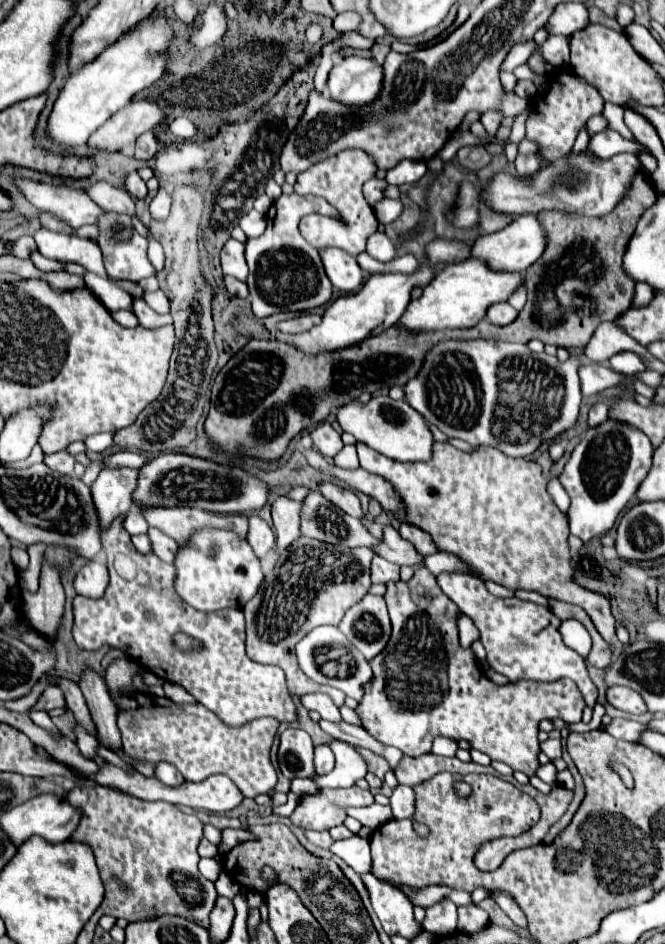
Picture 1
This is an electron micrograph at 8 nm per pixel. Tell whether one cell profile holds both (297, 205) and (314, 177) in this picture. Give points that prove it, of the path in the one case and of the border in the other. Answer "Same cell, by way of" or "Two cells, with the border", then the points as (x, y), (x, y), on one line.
Two cells, with the border (295, 193), (300, 194), (301, 196), (318, 196), (324, 198), (327, 202), (329, 202), (329, 204), (331, 204)

